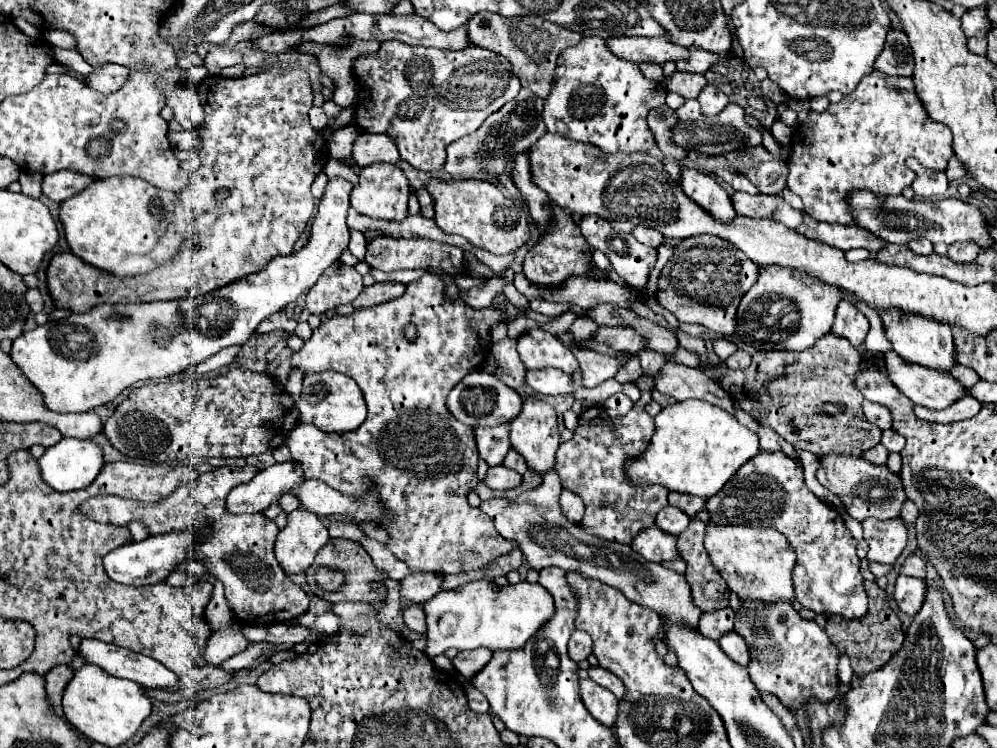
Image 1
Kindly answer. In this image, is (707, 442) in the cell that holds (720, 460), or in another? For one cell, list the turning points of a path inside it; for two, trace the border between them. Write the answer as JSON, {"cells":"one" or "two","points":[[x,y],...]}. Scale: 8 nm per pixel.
{"cells":"one","points":[[712,450]]}

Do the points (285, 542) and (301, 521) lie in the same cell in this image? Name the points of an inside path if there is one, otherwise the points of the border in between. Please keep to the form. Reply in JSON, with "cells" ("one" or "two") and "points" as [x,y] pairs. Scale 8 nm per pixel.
{"cells":"one","points":[[295,531]]}

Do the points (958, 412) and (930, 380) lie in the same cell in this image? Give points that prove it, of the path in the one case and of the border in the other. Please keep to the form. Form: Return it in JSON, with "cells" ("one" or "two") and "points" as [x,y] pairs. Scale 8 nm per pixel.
{"cells":"two","points":[[915,406],[921,405],[924,407],[929,407],[933,410],[942,410],[951,407],[958,399],[963,399],[965,396],[968,396],[969,394]]}

